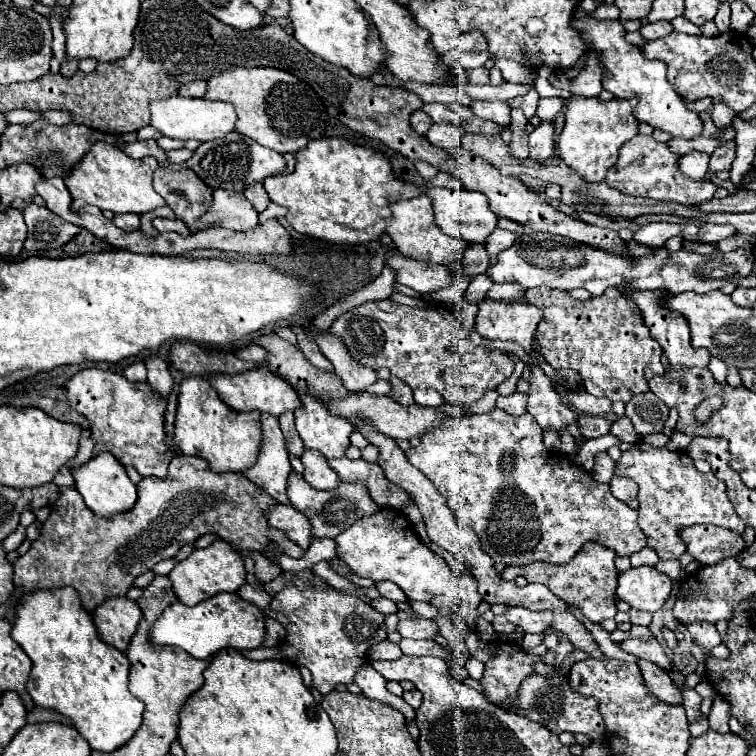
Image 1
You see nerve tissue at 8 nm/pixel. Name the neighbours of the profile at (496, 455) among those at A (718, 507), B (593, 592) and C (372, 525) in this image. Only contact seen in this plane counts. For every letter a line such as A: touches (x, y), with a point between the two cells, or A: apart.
A: touches (640, 528)
B: touches (571, 559)
C: apart

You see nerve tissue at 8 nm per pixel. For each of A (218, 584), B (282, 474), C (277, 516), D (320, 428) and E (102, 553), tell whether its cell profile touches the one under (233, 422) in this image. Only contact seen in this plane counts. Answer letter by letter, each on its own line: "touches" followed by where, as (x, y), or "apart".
A: apart
B: touches (260, 444)
C: apart
D: apart
E: touches (209, 465)

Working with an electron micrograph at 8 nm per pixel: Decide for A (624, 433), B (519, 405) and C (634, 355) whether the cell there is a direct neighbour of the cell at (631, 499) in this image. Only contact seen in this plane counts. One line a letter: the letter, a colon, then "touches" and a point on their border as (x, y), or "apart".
A: apart
B: apart
C: apart

